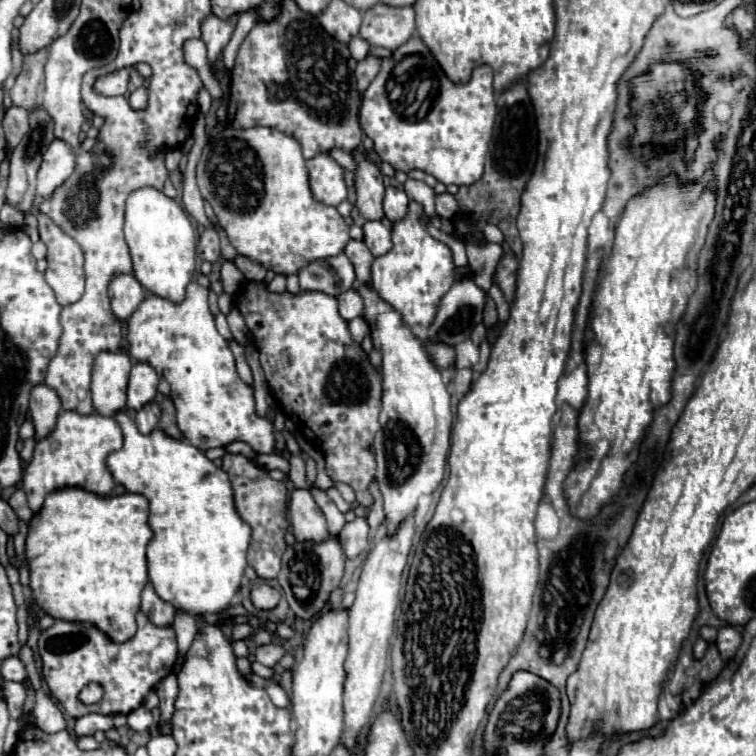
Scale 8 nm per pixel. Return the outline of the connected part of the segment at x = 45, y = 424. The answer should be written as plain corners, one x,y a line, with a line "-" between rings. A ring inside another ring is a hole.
37,385
37,389
31,393
29,413
35,427
35,441
41,441
55,429
57,417
61,413
61,401
57,393
47,385

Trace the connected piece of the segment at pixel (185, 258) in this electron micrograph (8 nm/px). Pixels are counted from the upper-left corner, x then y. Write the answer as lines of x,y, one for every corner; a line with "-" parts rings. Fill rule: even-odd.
137,189
127,199
125,209
125,243
133,259
137,281
153,295
181,303
185,287
195,273
195,229
185,209
157,189

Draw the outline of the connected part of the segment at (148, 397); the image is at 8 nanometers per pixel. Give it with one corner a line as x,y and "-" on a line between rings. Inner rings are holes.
135,363
129,375
129,389
127,389
127,409
139,411
145,403
153,401
157,395
159,375
147,363

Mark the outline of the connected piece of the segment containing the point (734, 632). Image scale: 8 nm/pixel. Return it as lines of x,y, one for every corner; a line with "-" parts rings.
727,625
727,627
721,627
721,629
719,629
715,647
719,649
721,659
723,659
725,663
733,659
733,655
735,655
737,649
739,649
739,645
741,645
741,633
739,633
737,627

